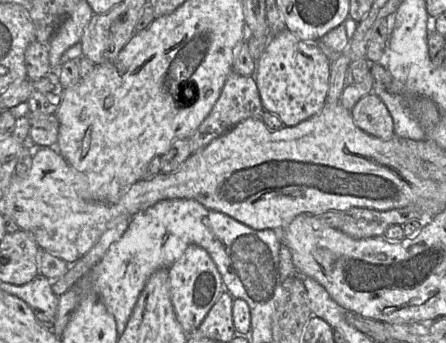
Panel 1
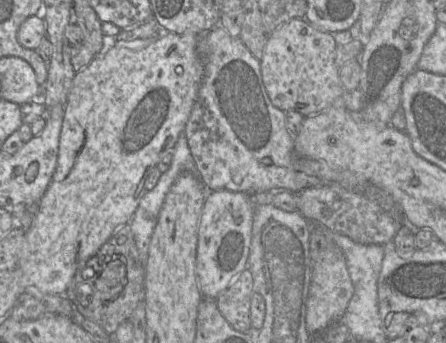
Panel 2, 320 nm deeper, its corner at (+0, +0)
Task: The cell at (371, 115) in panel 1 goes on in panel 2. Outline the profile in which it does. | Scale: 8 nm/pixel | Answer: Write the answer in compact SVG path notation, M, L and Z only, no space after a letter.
M294 18L279 26L268 37L260 60L262 81L271 103L286 112L296 111L304 117L318 114L339 97L350 113L359 114L364 105L361 90L345 91L335 61L333 34L319 29L305 18Z

